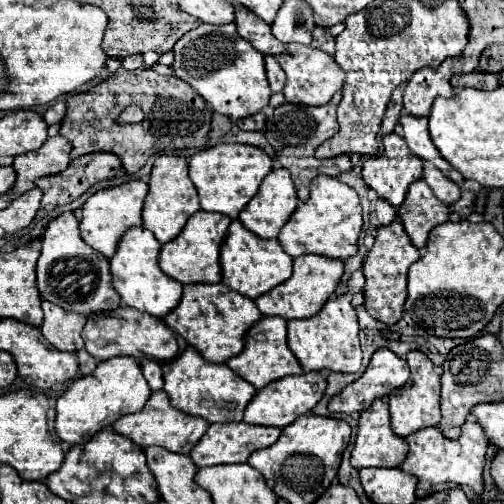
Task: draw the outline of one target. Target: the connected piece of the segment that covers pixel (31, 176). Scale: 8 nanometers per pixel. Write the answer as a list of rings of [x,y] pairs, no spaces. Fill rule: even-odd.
[[[58,134],[54,138],[48,138],[40,150],[16,156],[12,166],[18,178],[14,188],[8,190],[10,200],[32,190],[36,178],[62,172],[70,164],[70,150],[72,150],[72,144]]]

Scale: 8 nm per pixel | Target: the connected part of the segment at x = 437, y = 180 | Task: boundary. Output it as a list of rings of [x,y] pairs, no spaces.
[[[424,162],[424,182],[432,188],[432,192],[436,194],[438,200],[442,200],[444,204],[454,204],[460,198],[460,188],[458,184],[454,184],[452,180],[448,180],[436,166],[432,166],[430,162]]]

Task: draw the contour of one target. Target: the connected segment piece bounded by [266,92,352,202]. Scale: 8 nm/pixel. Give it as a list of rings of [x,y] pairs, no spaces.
[[[338,92],[328,104],[318,106],[318,108],[298,106],[298,104],[282,104],[266,120],[266,140],[276,150],[276,158],[282,164],[282,168],[286,168],[292,174],[298,198],[302,202],[308,200],[308,186],[310,186],[310,180],[314,176],[318,176],[318,174],[338,176],[338,174],[342,174],[342,172],[346,172],[346,170],[352,168],[348,156],[336,156],[336,158],[326,158],[326,160],[318,160],[314,156],[314,150],[324,140],[328,140],[330,136],[334,136],[338,132],[336,108],[340,104],[340,98],[342,98],[342,94]]]

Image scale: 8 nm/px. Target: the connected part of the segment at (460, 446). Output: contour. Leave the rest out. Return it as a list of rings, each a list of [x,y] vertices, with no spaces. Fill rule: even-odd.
[[[468,420],[462,426],[462,434],[458,440],[446,438],[438,428],[432,426],[432,428],[424,428],[424,430],[416,432],[416,434],[410,434],[406,438],[406,442],[408,442],[410,450],[400,468],[418,478],[418,486],[416,486],[418,498],[424,498],[424,496],[440,492],[440,490],[460,488],[470,498],[470,502],[480,500],[482,490],[484,490],[482,470],[484,470],[484,454],[488,448],[488,438],[478,422]]]

